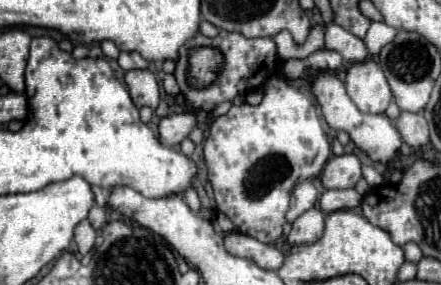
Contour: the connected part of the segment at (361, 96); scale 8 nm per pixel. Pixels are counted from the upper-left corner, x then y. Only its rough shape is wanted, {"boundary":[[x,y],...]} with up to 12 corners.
{"boundary":[[373,59],[353,63],[347,95],[363,113],[385,113],[391,89]]}

